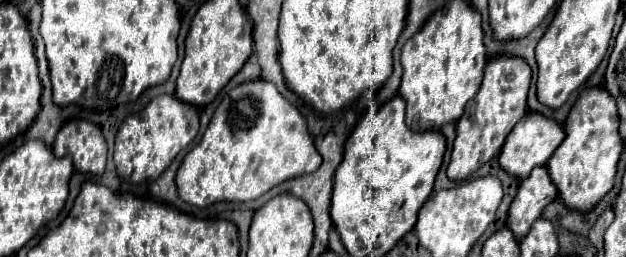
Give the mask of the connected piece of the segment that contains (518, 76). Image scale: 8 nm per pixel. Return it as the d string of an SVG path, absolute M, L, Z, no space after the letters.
M498 55L488 59L488 65L484 67L484 81L480 85L480 93L476 95L476 101L468 105L464 117L460 117L456 127L456 141L448 165L448 177L452 181L466 179L488 159L500 153L506 135L526 113L528 87L530 87L530 67L522 57Z

